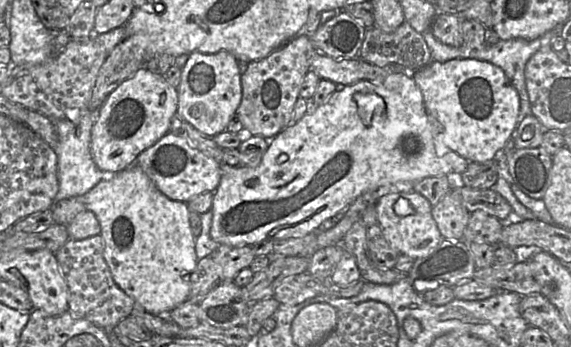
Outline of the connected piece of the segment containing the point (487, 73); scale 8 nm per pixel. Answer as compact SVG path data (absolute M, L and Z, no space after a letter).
M464 58L446 62L432 61L414 72L412 78L419 87L437 140L466 158L469 162L485 162L503 149L518 125L520 98L504 71L487 61Z

